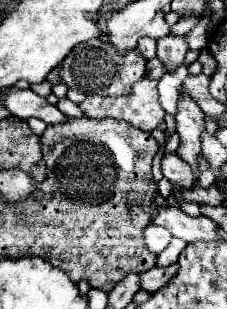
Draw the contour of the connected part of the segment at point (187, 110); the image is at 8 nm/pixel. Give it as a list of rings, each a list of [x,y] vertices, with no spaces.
[[[179,88],[175,122],[177,122],[177,134],[181,136],[181,146],[177,148],[177,154],[185,162],[189,162],[191,168],[197,172],[197,158],[201,154],[201,132],[205,130],[205,122],[203,122],[203,110],[197,106],[195,100],[183,94],[183,88]]]

